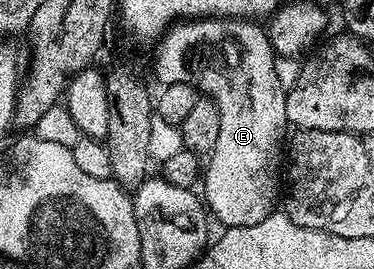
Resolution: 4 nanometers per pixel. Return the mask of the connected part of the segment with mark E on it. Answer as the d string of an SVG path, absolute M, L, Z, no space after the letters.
M204 17L201 19L182 19L176 23L176 33L168 35L163 32L157 38L156 44L160 46L160 63L152 63L152 73L158 80L158 83L171 85L172 83L188 83L198 90L199 94L211 97L216 103L216 107L220 111L220 135L216 138L216 147L208 154L207 163L204 165L204 181L206 177L206 193L204 192L204 201L208 206L209 212L219 221L219 226L235 229L236 227L248 227L252 223L260 223L260 219L264 219L270 213L275 212L276 202L280 197L280 146L282 141L282 128L287 128L286 120L286 95L282 85L279 84L278 76L274 70L274 60L276 54L270 45L267 32L261 25L254 25L250 19L235 19L232 17Z

